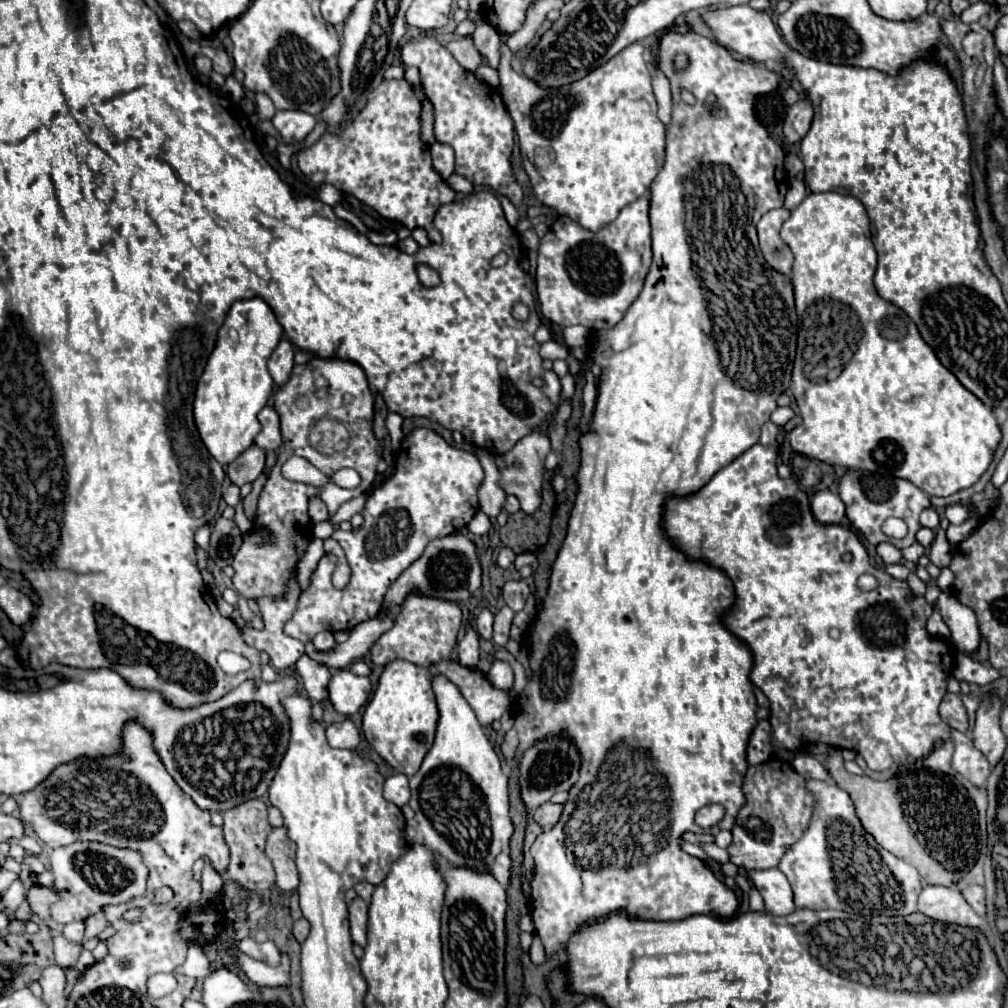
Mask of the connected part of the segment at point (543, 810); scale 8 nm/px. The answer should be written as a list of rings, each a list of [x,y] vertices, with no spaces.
[[[544,803],[542,807],[536,809],[534,813],[534,821],[542,827],[542,829],[552,829],[558,819],[562,815],[562,805],[554,805],[554,803]]]

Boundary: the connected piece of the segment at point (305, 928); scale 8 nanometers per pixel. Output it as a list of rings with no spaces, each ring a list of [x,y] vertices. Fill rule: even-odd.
[[[300,919],[298,923],[294,923],[294,927],[292,927],[292,933],[294,933],[294,937],[296,937],[298,943],[304,943],[304,939],[308,937],[308,931],[310,931],[310,923],[304,921],[304,919]]]

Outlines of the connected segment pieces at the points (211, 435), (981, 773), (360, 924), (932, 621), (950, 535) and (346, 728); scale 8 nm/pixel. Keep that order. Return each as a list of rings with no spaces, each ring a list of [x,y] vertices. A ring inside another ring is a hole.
[[[258,297],[236,301],[218,331],[216,349],[196,387],[194,423],[202,443],[218,463],[232,463],[246,451],[260,431],[258,413],[266,407],[274,381],[268,373],[268,357],[282,339],[282,327],[272,309]]]
[[[952,733],[950,737],[956,745],[952,767],[960,775],[964,775],[972,785],[986,787],[986,779],[990,775],[990,765],[986,757],[974,747],[972,739],[966,733]]]
[[[356,897],[350,907],[350,929],[352,929],[352,941],[360,947],[366,947],[366,929],[368,929],[368,905]]]
[[[934,609],[934,613],[932,613],[930,619],[926,621],[926,629],[928,629],[928,633],[930,633],[932,637],[940,637],[940,639],[948,639],[948,637],[950,637],[950,631],[948,631],[948,627],[944,625],[938,609]]]
[[[976,517],[966,519],[962,525],[950,525],[946,529],[946,539],[950,541],[950,545],[958,545],[958,543],[962,543],[962,539],[966,539],[976,529],[976,525],[978,525]]]
[[[348,719],[328,725],[326,727],[326,739],[328,739],[328,745],[334,749],[356,749],[356,745],[360,743],[358,729]]]

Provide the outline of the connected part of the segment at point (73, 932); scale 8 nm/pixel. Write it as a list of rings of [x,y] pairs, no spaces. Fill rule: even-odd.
[[[74,921],[74,923],[68,923],[64,927],[64,937],[70,939],[70,941],[80,943],[82,941],[82,935],[84,935],[84,921]]]

